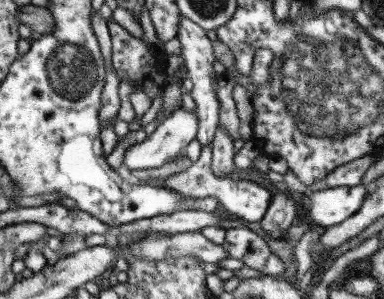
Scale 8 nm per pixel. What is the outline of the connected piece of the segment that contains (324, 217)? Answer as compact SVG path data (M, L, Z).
M362 184L354 187L327 188L302 197L301 204L306 206L311 224L326 229L354 215L361 208L366 194Z

